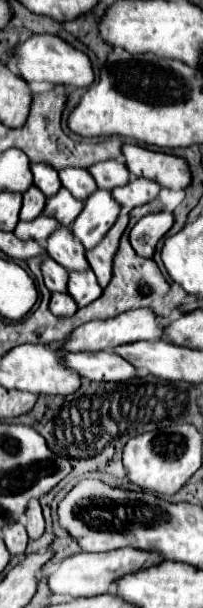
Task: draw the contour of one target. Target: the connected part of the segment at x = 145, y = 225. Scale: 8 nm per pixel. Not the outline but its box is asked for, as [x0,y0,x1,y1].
[129,211,173,259]

